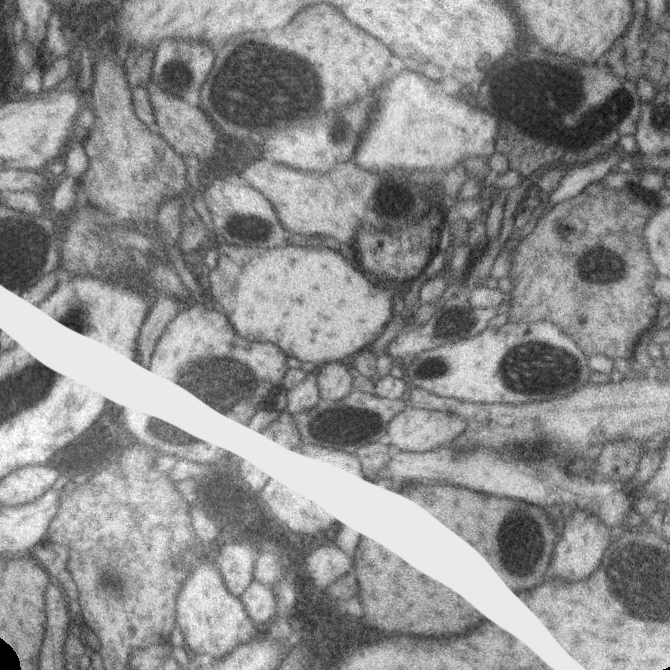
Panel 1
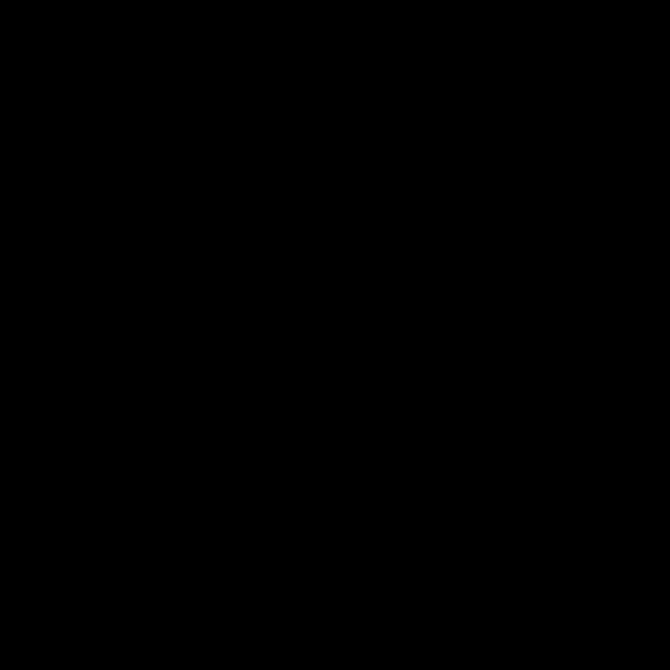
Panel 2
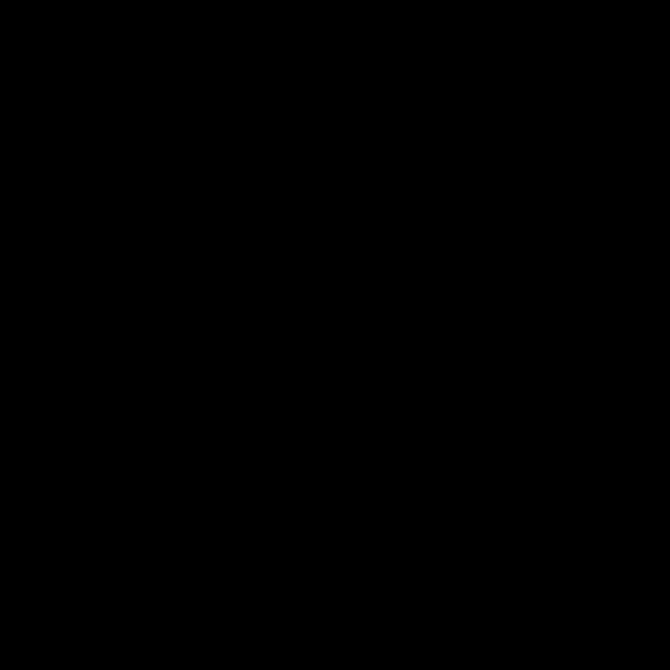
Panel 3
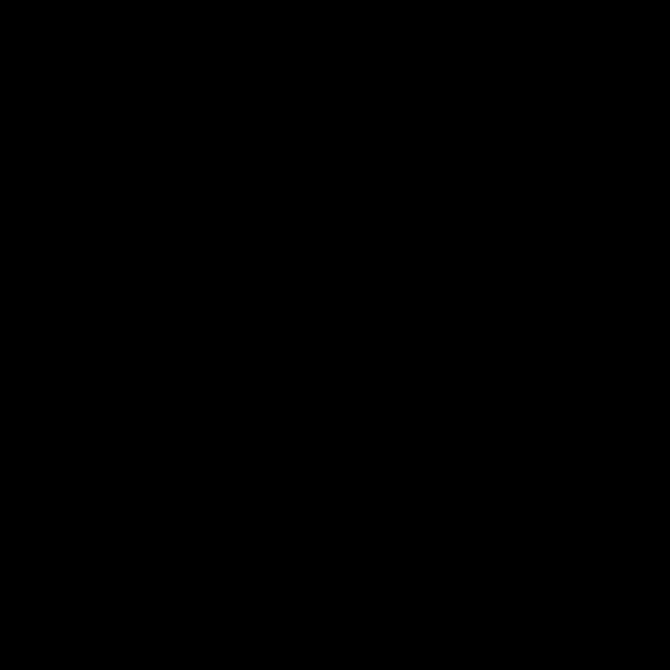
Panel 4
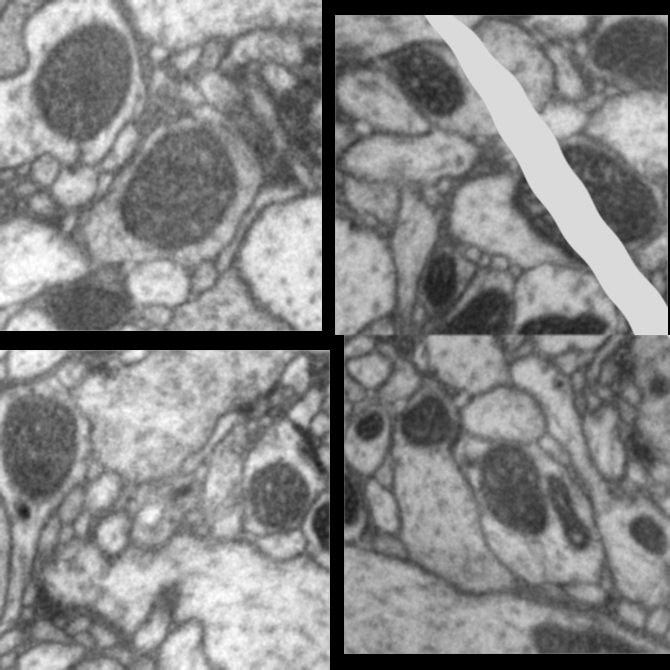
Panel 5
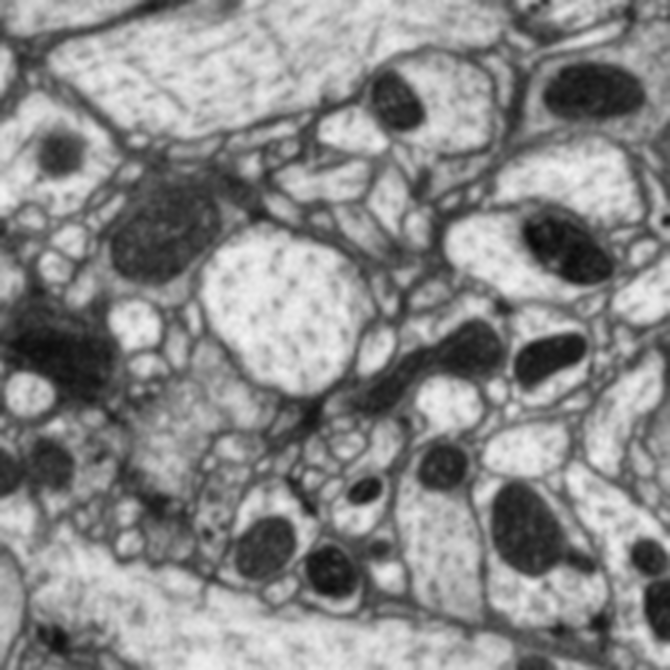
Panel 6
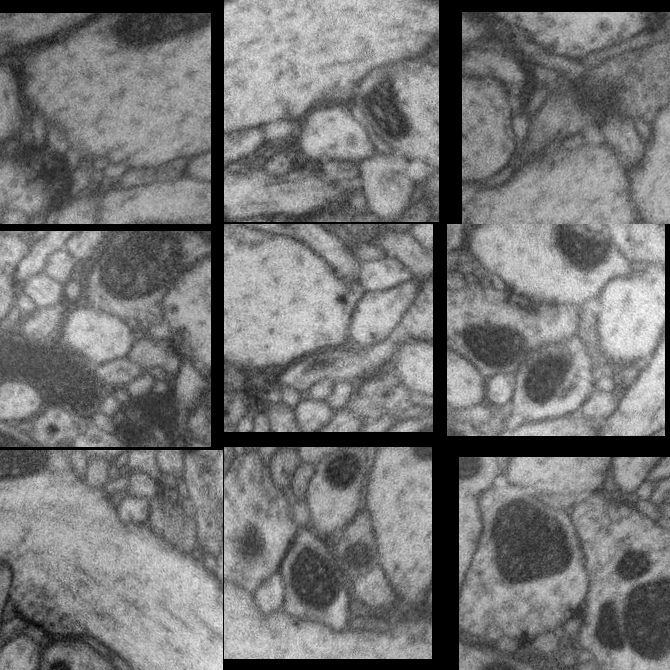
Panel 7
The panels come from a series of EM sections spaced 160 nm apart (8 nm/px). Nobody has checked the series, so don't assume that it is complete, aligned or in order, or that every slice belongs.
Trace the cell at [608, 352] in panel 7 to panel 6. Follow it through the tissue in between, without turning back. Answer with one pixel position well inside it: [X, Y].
[661, 289]

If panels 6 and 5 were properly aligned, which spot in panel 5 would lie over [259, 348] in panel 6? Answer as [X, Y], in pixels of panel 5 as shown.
[271, 303]

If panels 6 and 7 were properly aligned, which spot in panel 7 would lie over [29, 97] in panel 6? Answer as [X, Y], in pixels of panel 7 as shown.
[26, 103]

